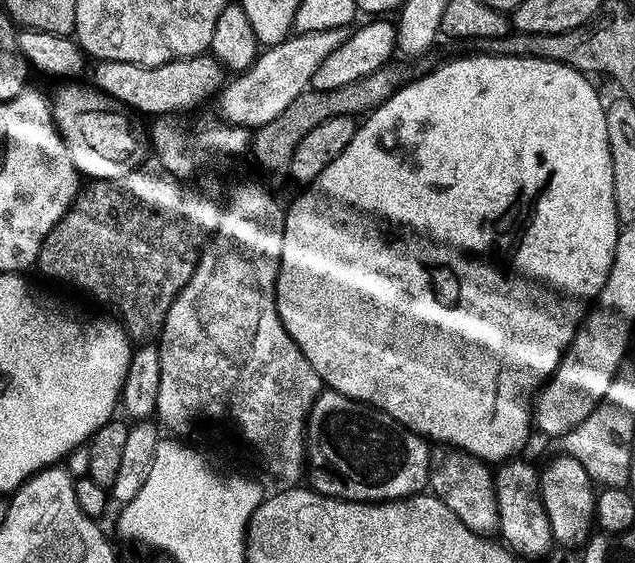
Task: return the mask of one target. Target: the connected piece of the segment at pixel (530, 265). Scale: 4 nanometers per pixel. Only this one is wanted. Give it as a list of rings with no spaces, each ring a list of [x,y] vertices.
[[[474,54],[474,58],[453,58],[434,74],[406,81],[385,103],[370,110],[355,136],[351,136],[351,144],[287,206],[283,256],[277,273],[277,311],[283,328],[299,344],[303,356],[307,356],[311,368],[315,368],[328,389],[393,417],[397,425],[438,447],[462,450],[486,464],[500,464],[520,455],[529,442],[529,429],[532,431],[535,426],[532,413],[537,391],[561,363],[591,303],[605,287],[613,267],[619,223],[607,140],[606,103],[601,102],[596,88],[588,82],[590,79],[559,62],[552,63],[553,74],[545,74],[539,58]]]

